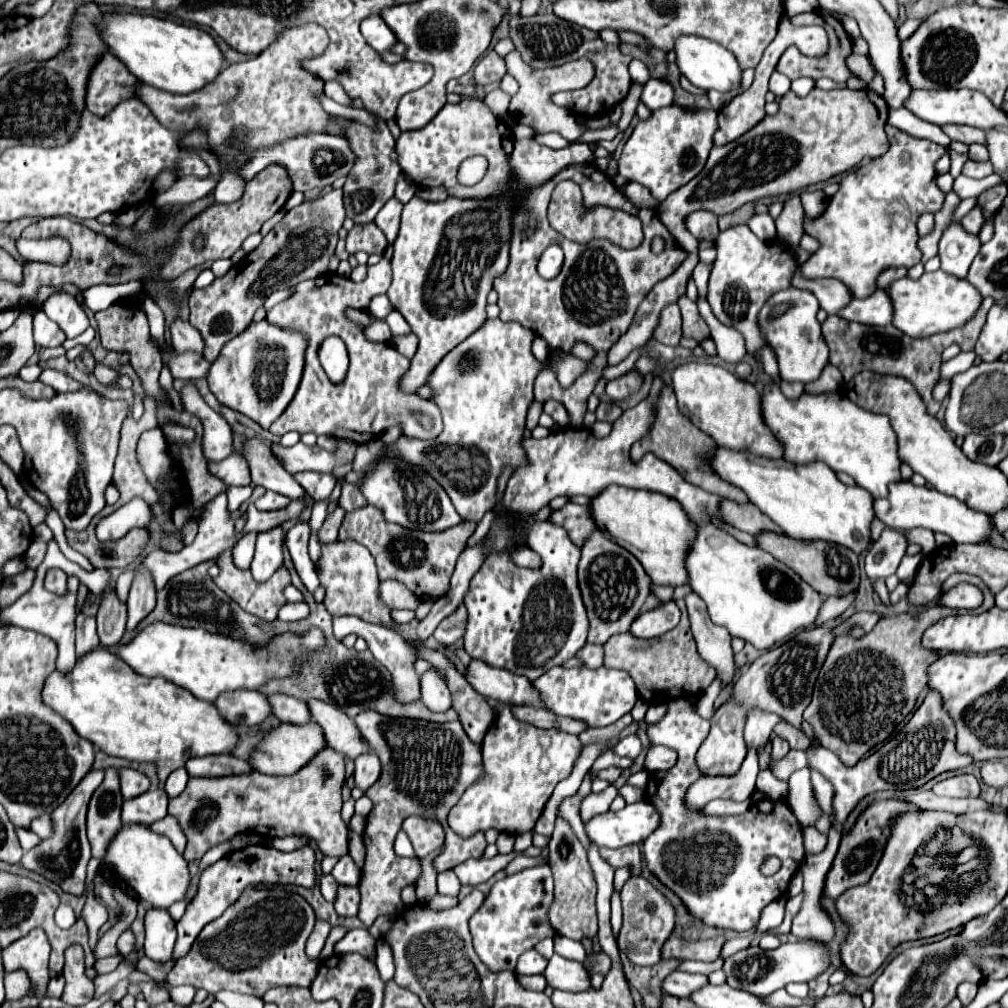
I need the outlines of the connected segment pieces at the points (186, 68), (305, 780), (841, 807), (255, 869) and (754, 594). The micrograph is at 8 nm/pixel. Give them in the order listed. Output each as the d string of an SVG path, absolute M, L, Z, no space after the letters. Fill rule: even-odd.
M104 15L102 37L110 51L146 85L168 93L194 93L212 83L228 61L214 37L198 27L186 27L168 19L146 15Z
M324 749L316 761L310 761L300 773L294 773L292 777L272 777L258 771L252 771L248 777L220 777L220 779L190 779L184 793L180 793L176 799L170 799L168 815L176 817L186 839L186 861L200 859L210 847L230 839L236 833L256 833L268 839L284 837L284 835L308 835L314 839L324 855L342 857L348 854L348 829L340 817L342 809L342 797L340 789L344 783L344 757L332 749Z
M928 693L924 703L916 709L912 719L906 723L904 729L900 729L884 747L880 747L876 753L860 759L856 765L848 767L836 757L836 753L824 749L824 747L808 747L808 767L816 769L822 773L834 787L834 799L832 799L832 809L834 809L834 823L844 825L848 815L854 811L860 799L864 799L870 793L876 791L886 791L886 789L896 789L896 785L908 785L910 787L920 787L926 781L934 779L936 775L944 771L954 771L968 767L972 763L970 757L964 757L956 753L952 719L948 719L948 713L944 713L942 701L938 693ZM894 779L894 781L888 781Z
M256 845L254 849L240 849L240 851L232 851L226 857L222 857L220 861L208 865L202 875L200 875L200 883L198 883L198 893L196 897L188 903L186 913L182 915L182 919L176 923L178 929L178 939L176 939L176 947L174 947L174 959L166 961L166 963L153 962L148 957L142 957L135 965L135 969L146 973L148 977L152 977L156 983L164 981L166 975L166 967L170 967L176 959L184 957L188 953L188 949L192 947L194 939L198 937L198 933L202 931L204 925L208 925L210 921L214 921L216 917L220 917L240 895L244 889L248 887L272 887L272 885L300 885L306 889L314 889L316 887L316 853L310 845L284 853L278 851L270 845Z
M710 523L700 525L698 539L692 545L686 559L686 569L690 575L692 589L706 601L712 621L716 625L726 627L732 637L740 637L752 643L756 649L770 649L784 641L788 635L794 635L804 627L814 627L814 621L818 619L824 601L824 597L818 591L814 591L806 581L802 581L794 569L790 569L788 565L784 565L782 561L774 559L770 553L758 547L748 547L736 541L734 537L716 529Z

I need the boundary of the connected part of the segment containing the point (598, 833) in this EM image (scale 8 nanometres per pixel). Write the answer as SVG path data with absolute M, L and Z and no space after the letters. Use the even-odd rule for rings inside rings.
M648 801L626 805L622 811L606 811L592 817L584 829L598 847L618 849L630 843L640 843L658 825L658 813Z

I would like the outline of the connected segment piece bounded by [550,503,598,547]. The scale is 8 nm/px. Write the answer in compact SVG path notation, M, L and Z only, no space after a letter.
M566 503L562 509L554 511L554 515L550 519L556 521L558 525L564 525L564 529L568 529L568 535L572 537L572 541L576 541L576 545L580 545L580 547L594 531L598 531L596 521L592 519L592 509L588 505Z

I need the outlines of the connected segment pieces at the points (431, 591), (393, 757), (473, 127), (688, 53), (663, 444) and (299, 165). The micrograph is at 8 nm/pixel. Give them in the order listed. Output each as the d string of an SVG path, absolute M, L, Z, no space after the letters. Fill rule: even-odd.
M366 505L364 509L358 509L356 513L348 513L344 517L338 539L360 541L364 547L368 547L376 559L380 581L396 577L398 581L404 581L408 589L412 589L412 593L416 593L420 599L426 599L426 597L442 597L448 591L456 559L466 547L466 541L474 533L474 529L476 523L462 521L440 533L410 531L400 525L386 523L376 507Z
M376 711L360 713L354 719L362 737L370 743L372 753L380 757L382 775L366 791L374 809L366 819L364 845L366 845L366 863L360 877L360 913L358 919L370 927L380 915L396 915L404 909L400 893L406 885L416 885L422 875L422 859L418 857L398 857L394 853L394 839L400 831L400 825L406 817L418 815L424 819L436 819L446 833L444 847L438 857L434 857L432 867L442 873L444 869L454 869L466 859L480 859L486 847L484 833L476 833L470 839L458 837L448 827L448 811L460 801L462 793L474 785L484 775L482 747L466 735L460 721L450 723L428 723L414 721L404 717L388 717Z
M466 97L460 103L446 103L438 115L422 129L404 131L396 141L398 165L402 171L418 185L418 187L436 187L436 181L448 189L448 195L454 197L486 197L488 193L496 193L500 185L508 179L508 157L512 153L512 131L508 125L498 121L490 109L474 97ZM484 155L488 159L488 173L480 183L472 187L464 187L458 183L456 173L460 163L466 157Z
M680 37L680 41L676 41L676 63L678 63L678 69L682 71L682 75L696 87L704 89L704 91L710 91L710 89L716 89L716 91L722 91L722 93L730 93L734 89L740 87L742 83L742 69L736 61L736 57L724 49L722 45L718 43L712 43L704 37Z
M668 385L660 393L660 399L658 399L658 415L656 415L656 421L652 425L650 435L634 443L634 451L630 451L630 459L632 461L640 461L646 451L652 451L656 457L660 457L666 463L670 463L688 483L698 485L704 491L710 491L710 493L714 493L718 497L724 497L724 499L730 499L730 501L736 501L736 503L750 503L748 501L748 495L740 487L730 485L728 481L720 479L718 473L712 469L712 465L710 465L710 453L716 447L718 445L716 445L716 441L710 435L706 435L704 431L700 431L698 427L694 427L692 421L678 411L676 397L672 393L672 387Z
M312 135L312 137L296 137L292 141L286 141L284 145L276 145L276 149L262 149L260 153L256 153L256 157L252 157L252 161L248 165L244 165L244 169L240 171L240 175L244 179L252 179L258 171L262 171L266 165L272 163L280 163L284 167L288 167L288 171L292 173L292 183L294 183L294 191L308 191L312 187L330 187L338 177L344 177L350 173L352 165L356 163L356 155L350 149L348 139L338 137L338 135Z

